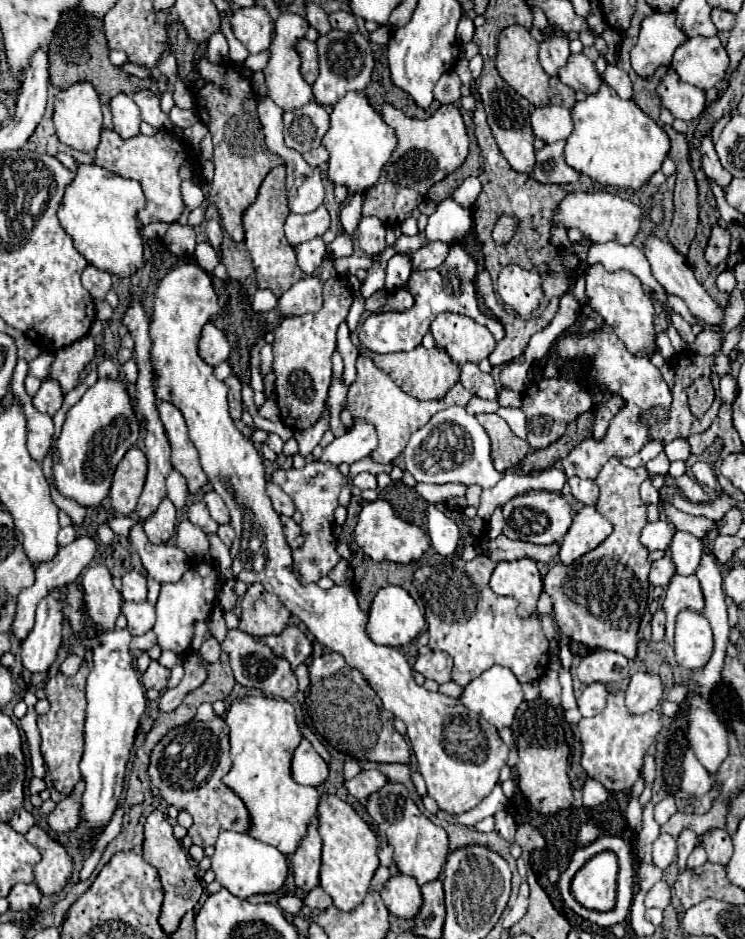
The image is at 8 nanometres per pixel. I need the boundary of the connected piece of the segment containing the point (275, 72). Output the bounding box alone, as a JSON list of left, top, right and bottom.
[263,12,313,110]

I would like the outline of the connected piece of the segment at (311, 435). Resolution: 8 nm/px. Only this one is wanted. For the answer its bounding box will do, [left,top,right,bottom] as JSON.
[295,410,327,458]

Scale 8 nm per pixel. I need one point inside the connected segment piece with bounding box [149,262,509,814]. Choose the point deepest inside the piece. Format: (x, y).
(459, 754)

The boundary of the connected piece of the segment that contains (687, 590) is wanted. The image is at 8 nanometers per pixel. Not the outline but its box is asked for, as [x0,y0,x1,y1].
[663,574,705,644]

